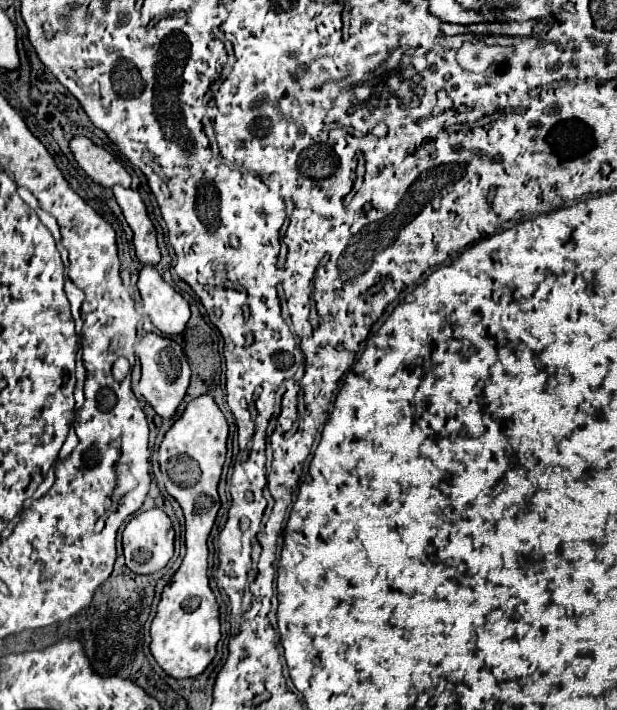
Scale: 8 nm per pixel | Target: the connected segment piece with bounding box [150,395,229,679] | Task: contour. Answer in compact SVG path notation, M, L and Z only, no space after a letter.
M200 395L186 405L180 419L166 431L158 449L164 487L178 501L186 517L186 555L158 601L158 611L150 627L150 653L156 663L176 679L200 675L214 659L216 643L220 641L218 603L208 585L206 539L220 509L218 481L224 467L228 435L224 413L210 395Z

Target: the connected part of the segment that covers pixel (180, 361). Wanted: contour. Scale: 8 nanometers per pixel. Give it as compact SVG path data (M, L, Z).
M146 333L138 345L138 357L142 363L142 377L140 377L142 397L152 405L152 409L160 417L170 419L178 409L180 401L184 399L190 383L190 365L182 353L180 343L158 333Z

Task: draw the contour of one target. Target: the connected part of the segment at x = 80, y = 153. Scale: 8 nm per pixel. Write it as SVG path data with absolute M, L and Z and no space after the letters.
M76 135L70 141L70 149L78 165L102 187L112 187L112 185L130 187L128 171L104 147L96 145L84 135Z

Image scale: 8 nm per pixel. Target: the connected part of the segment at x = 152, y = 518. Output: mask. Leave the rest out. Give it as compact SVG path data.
M154 507L142 513L136 513L128 525L124 527L122 533L122 545L124 545L124 555L126 555L126 567L138 575L150 575L166 567L166 563L174 555L174 527L168 515Z

